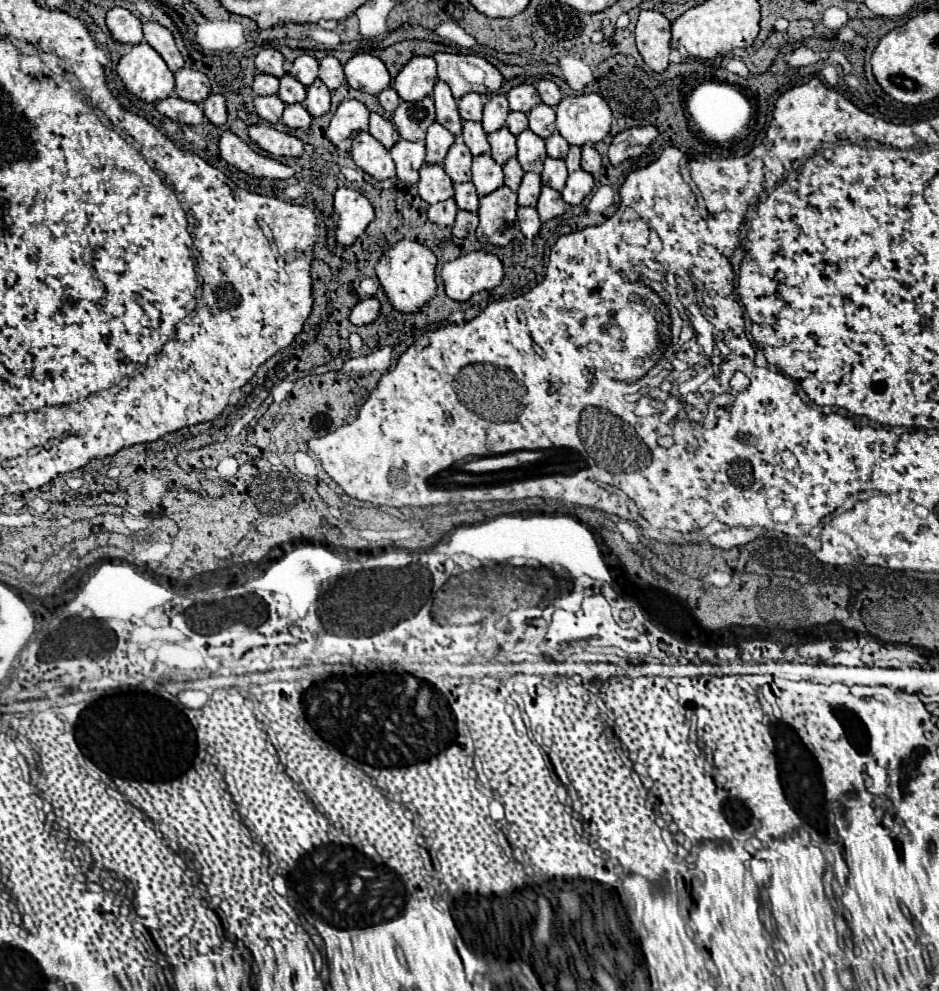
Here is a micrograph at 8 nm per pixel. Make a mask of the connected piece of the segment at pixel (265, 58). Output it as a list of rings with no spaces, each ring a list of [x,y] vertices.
[[[265,47],[257,53],[255,57],[255,67],[257,71],[261,73],[271,73],[275,77],[281,77],[285,73],[283,69],[283,63],[285,63],[285,57],[281,55],[281,51],[277,51],[275,47]]]

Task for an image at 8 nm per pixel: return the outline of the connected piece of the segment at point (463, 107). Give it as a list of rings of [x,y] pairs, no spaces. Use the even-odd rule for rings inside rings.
[[[467,93],[459,101],[459,113],[463,121],[481,121],[483,97],[479,93]]]

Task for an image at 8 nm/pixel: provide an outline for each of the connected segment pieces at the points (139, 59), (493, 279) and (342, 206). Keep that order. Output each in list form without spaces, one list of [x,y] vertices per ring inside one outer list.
[[[145,41],[133,45],[133,49],[119,59],[117,73],[131,93],[149,103],[169,97],[175,89],[175,75],[163,57]]]
[[[471,251],[443,265],[441,277],[445,293],[455,301],[467,301],[473,293],[497,287],[505,269],[497,255],[489,251]]]
[[[337,187],[335,211],[339,213],[337,241],[341,245],[351,245],[375,219],[375,209],[371,201],[349,187]]]

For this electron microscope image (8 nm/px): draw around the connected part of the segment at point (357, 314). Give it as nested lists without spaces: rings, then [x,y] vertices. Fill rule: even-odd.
[[[367,297],[355,305],[349,319],[353,325],[369,325],[379,317],[379,311],[381,311],[381,303],[375,297]]]

